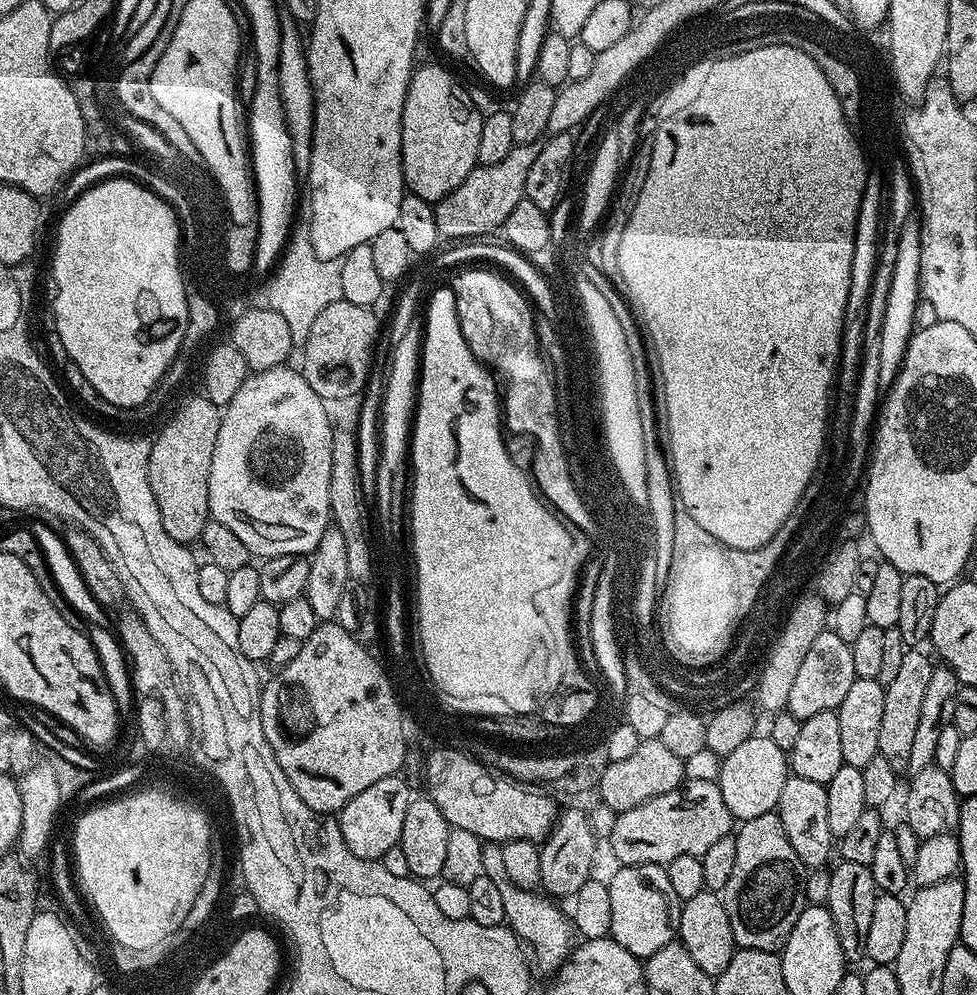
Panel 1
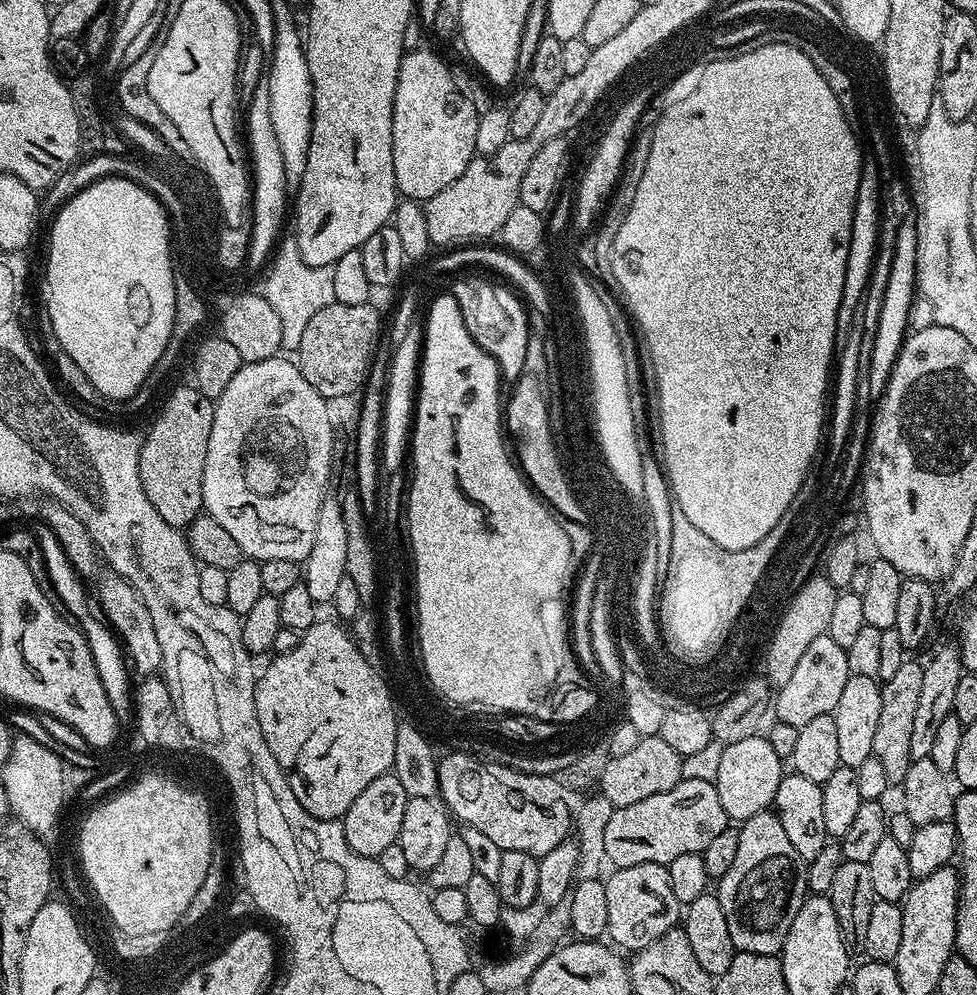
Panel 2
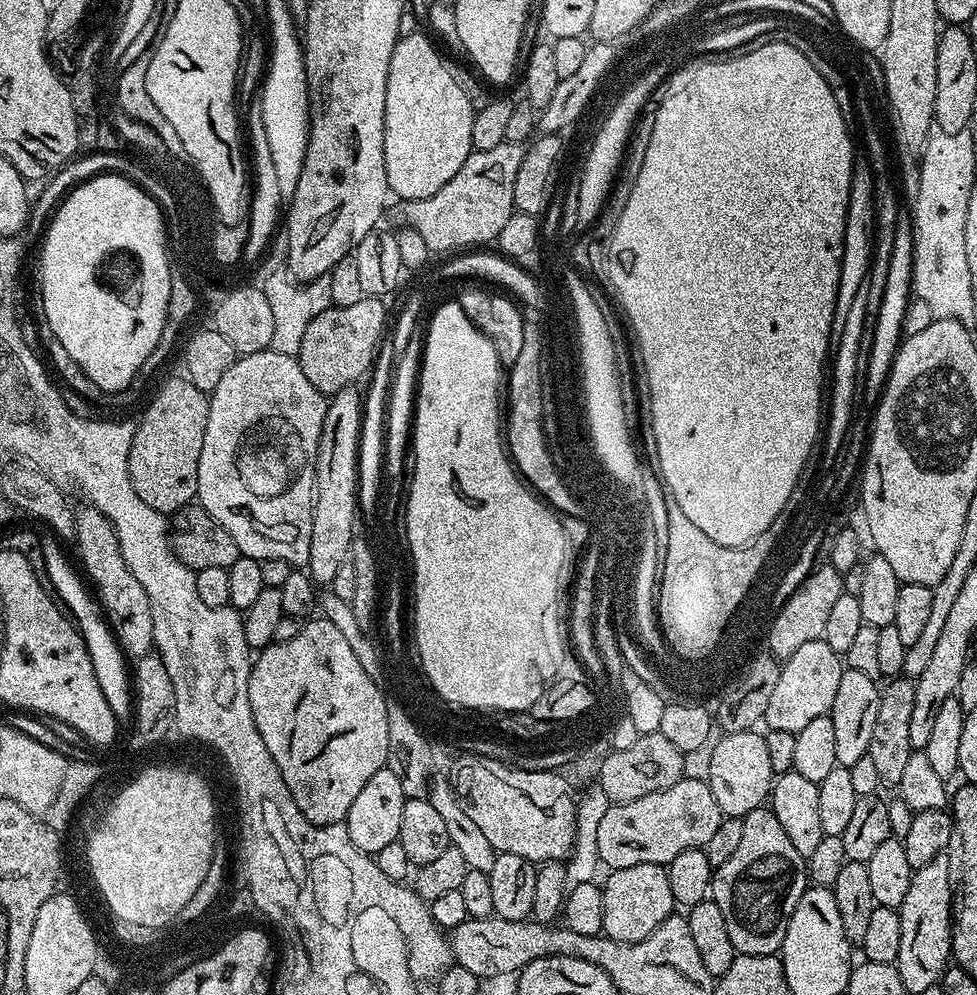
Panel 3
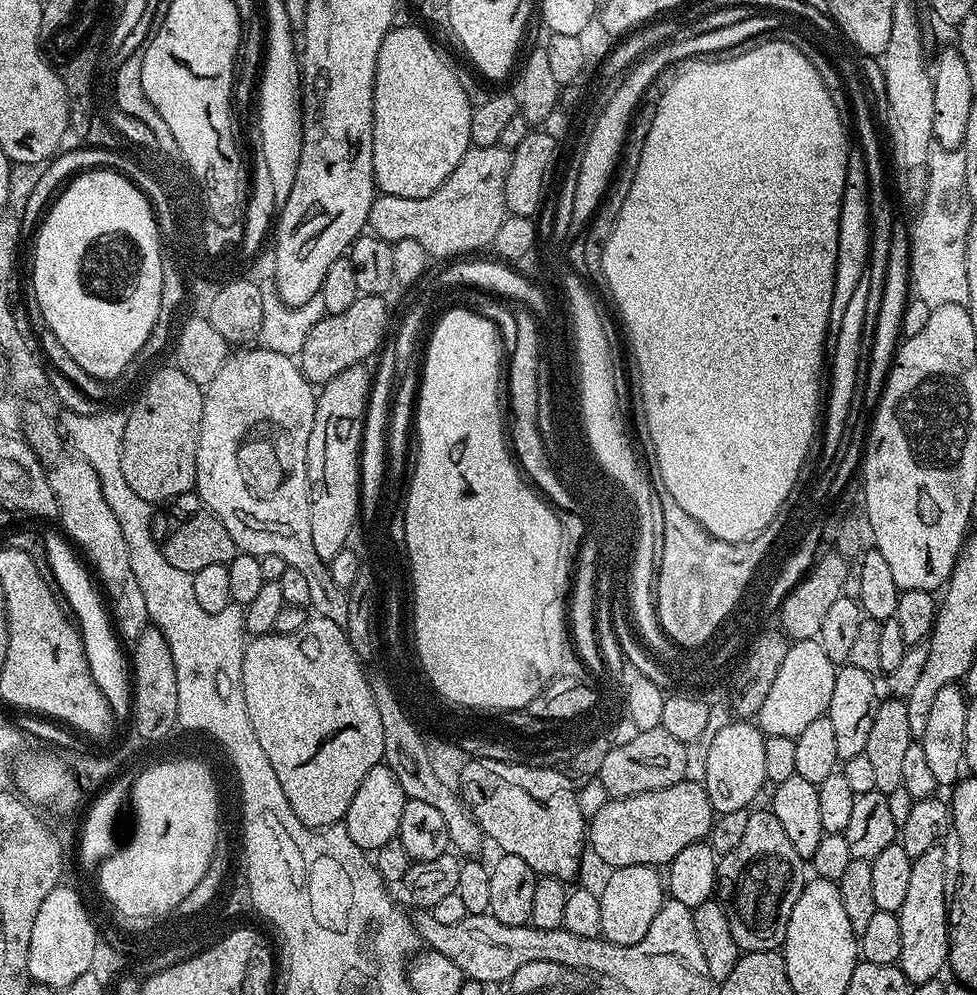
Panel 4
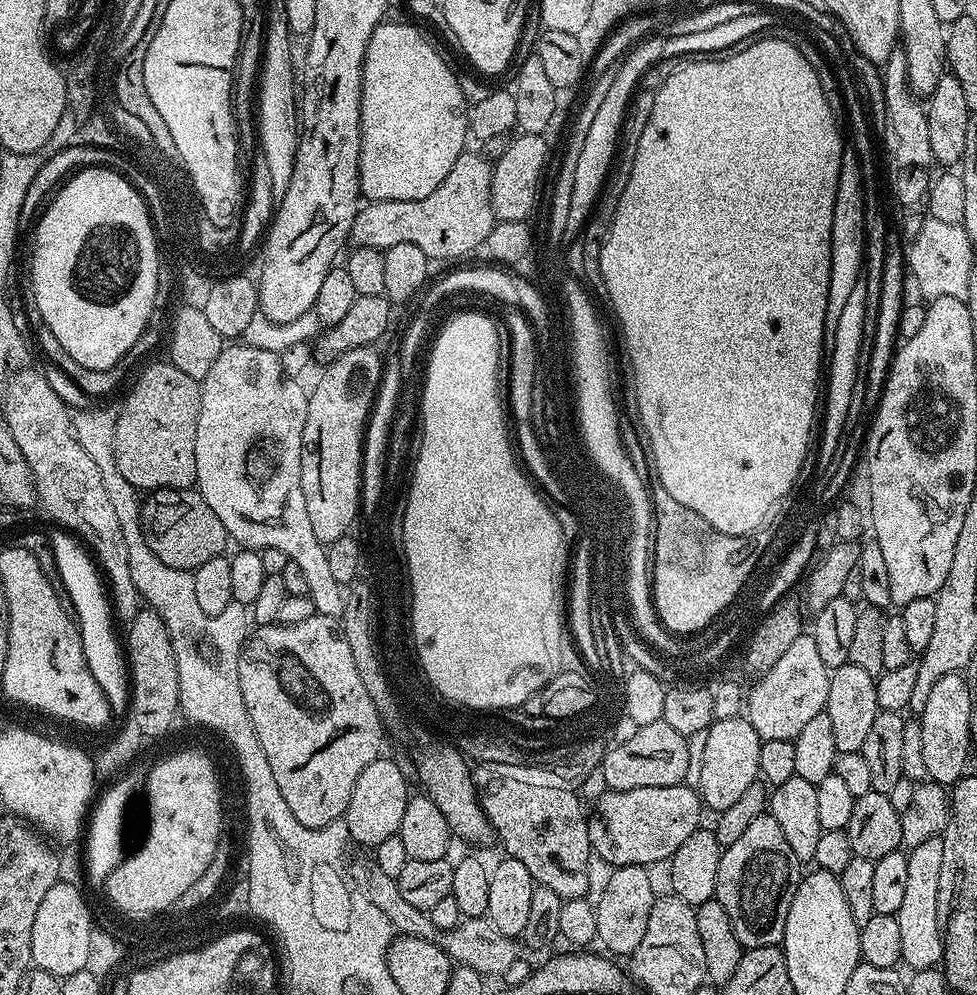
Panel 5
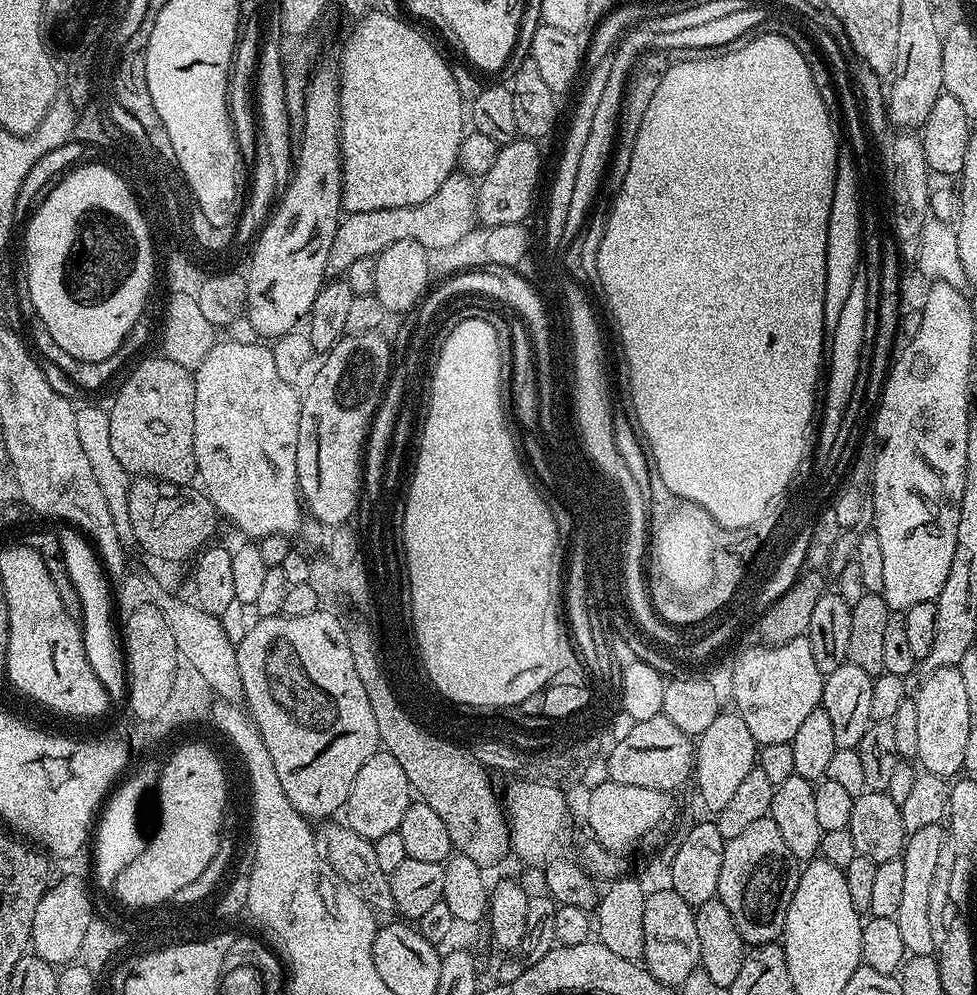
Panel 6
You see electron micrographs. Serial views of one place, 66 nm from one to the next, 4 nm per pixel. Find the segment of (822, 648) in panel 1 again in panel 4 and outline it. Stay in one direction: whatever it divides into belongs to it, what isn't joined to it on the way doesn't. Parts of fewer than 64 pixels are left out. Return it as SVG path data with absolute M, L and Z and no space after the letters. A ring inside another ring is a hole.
M819 639L789 643L786 658L782 658L782 666L778 666L778 678L774 678L774 686L770 686L766 702L762 702L758 717L760 731L765 736L800 736L814 718L827 713L830 694L834 694L836 669L837 665L828 657L826 650L822 650Z

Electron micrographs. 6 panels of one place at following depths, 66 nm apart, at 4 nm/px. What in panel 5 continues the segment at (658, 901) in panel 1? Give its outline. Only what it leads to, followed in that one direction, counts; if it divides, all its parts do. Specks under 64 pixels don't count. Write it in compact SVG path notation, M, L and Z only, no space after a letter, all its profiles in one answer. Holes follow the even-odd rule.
M631 864L621 868L613 867L600 892L600 900L595 901L596 913L598 914L598 934L596 940L613 957L631 957L632 951L642 942L644 933L644 920L650 918L652 901L652 876L647 867L642 864Z

